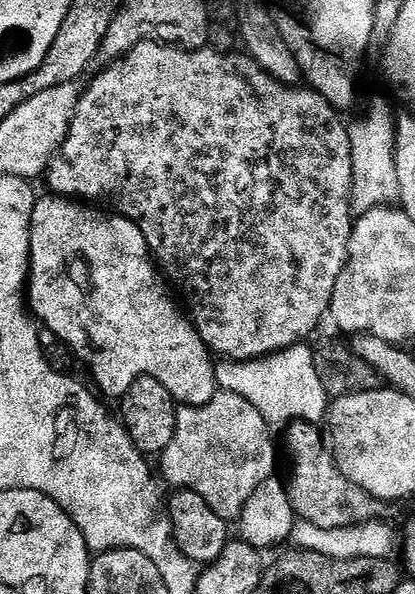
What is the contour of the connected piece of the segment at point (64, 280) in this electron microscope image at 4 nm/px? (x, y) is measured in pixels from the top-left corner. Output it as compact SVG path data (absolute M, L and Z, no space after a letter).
M65 197L38 198L33 209L31 219L31 272L27 285L27 297L32 314L61 341L63 341L83 362L87 363L100 391L107 397L122 398L129 391L131 385L139 378L149 377L159 381L176 404L187 406L205 406L215 397L218 381L215 377L215 361L201 339L198 328L179 311L176 303L171 299L172 290L168 282L160 275L156 264L150 257L147 240L140 228L131 220L125 220L118 215L99 217L94 206Z

